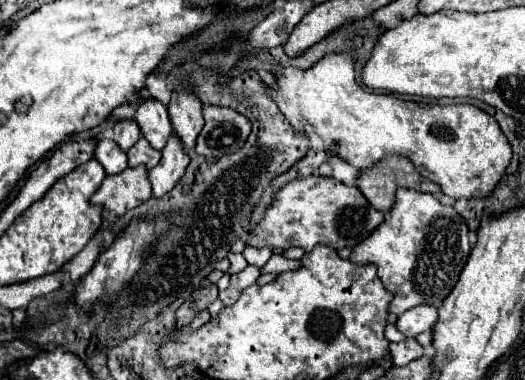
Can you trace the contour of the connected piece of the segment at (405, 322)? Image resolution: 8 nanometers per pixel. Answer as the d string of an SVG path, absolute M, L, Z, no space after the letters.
M419 305L397 317L397 329L405 337L417 337L423 331L429 331L437 323L437 309L433 305Z

